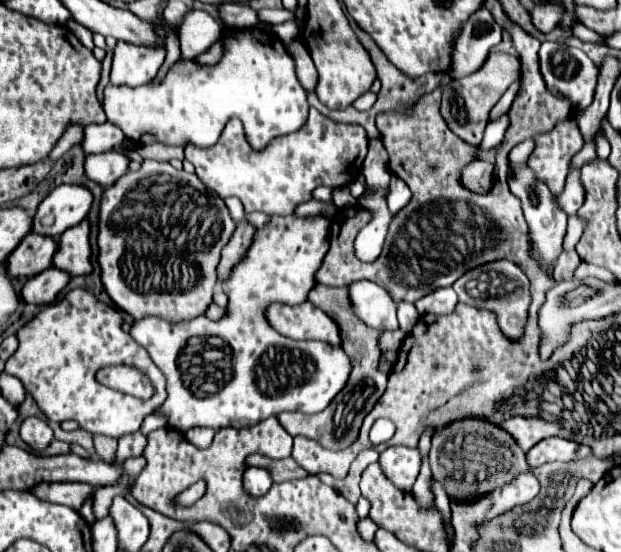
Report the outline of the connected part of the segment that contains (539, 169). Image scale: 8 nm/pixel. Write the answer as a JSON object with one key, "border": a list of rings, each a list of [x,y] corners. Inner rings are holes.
{"border":[[[577,115],[559,121],[551,131],[533,135],[535,147],[527,159],[527,167],[553,193],[561,193],[569,173],[569,159],[581,149],[583,135],[577,125]]]}

